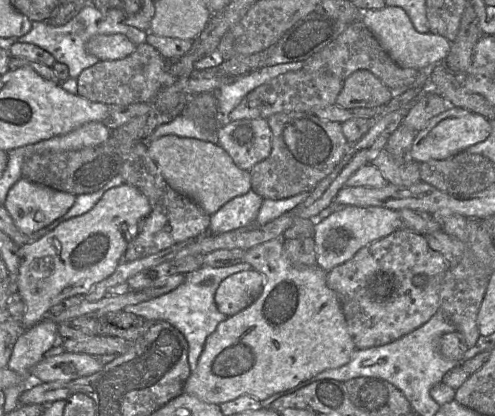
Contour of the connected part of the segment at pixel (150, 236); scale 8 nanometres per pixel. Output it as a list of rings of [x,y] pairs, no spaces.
[[[147,141],[136,142],[123,162],[119,175],[125,184],[137,188],[149,201],[151,212],[140,222],[140,228],[129,243],[123,260],[134,261],[155,254],[189,238],[208,231],[210,216],[194,201],[173,190],[163,178],[156,163],[149,155]]]

